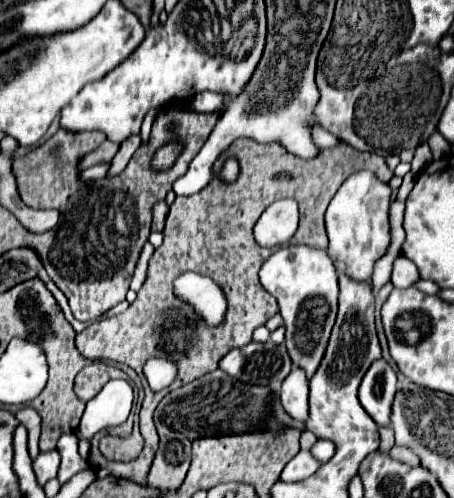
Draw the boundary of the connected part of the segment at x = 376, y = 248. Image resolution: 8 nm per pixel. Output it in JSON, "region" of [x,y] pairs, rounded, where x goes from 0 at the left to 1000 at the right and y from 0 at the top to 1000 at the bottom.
{"region":[[[793,343],[789,351],[771,351],[771,359],[762,359],[762,367],[753,367],[753,376],[744,380],[744,388],[736,392],[736,400],[727,404],[727,412],[718,420],[714,444],[718,444],[718,468],[727,480],[722,508],[736,520],[736,528],[744,532],[744,540],[780,564],[811,568],[819,560],[819,548],[824,548],[824,528],[837,516],[846,516],[855,496],[859,496],[859,484],[863,484],[859,480],[859,400],[863,400],[859,371],[841,367],[815,343]]]}

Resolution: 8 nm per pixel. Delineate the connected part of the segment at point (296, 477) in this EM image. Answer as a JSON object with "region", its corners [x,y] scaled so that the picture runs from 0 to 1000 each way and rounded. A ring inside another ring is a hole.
{"region":[[[656,906],[656,914],[648,914],[648,922],[639,922],[617,954],[621,966],[665,966],[674,958],[683,958],[687,950],[696,950],[705,938],[705,930],[683,914],[683,906]]]}

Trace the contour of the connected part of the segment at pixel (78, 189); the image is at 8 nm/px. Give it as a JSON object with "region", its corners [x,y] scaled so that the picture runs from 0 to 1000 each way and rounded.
{"region":[[[361,219],[344,235],[335,255],[366,255],[370,247],[392,247],[392,275],[401,279],[401,307],[383,323],[383,331],[370,343],[339,343],[330,335],[335,311],[344,303],[344,283],[326,279],[300,307],[295,319],[286,319],[278,343],[269,351],[256,351],[251,359],[216,359],[216,363],[194,363],[194,367],[172,367],[172,343],[167,343],[167,323],[198,307],[216,287],[229,283],[225,263],[203,263],[203,267],[150,267],[150,263],[128,263],[110,283],[101,283],[93,295],[75,299],[62,311],[35,315],[31,323],[31,347],[40,359],[40,380],[48,392],[48,404],[57,412],[132,412],[137,440],[123,460],[110,460],[97,472],[84,472],[84,488],[75,488],[75,504],[84,508],[88,524],[97,528],[101,548],[110,560],[128,572],[128,580],[150,596],[150,612],[159,620],[159,633],[172,645],[203,645],[229,633],[238,620],[273,604],[286,556],[295,548],[295,532],[304,524],[308,500],[326,484],[330,472],[330,416],[348,404],[361,400],[366,388],[379,380],[379,367],[401,355],[414,343],[419,323],[432,315],[432,307],[445,299],[454,287],[467,255],[480,243],[480,227],[441,227],[427,219],[396,223],[396,219]]]}

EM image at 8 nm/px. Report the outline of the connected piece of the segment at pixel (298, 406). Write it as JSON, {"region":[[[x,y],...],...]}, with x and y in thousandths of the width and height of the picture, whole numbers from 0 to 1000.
{"region":[[[648,737],[639,753],[621,769],[617,789],[621,813],[639,837],[656,845],[674,845],[678,833],[678,761],[661,737]]]}

